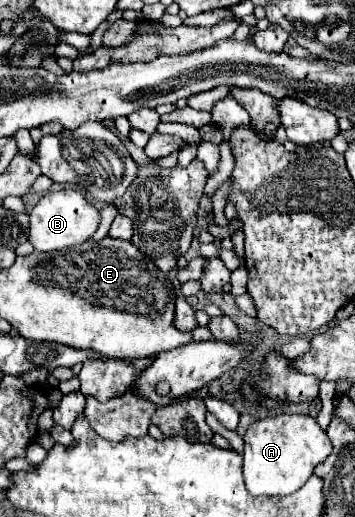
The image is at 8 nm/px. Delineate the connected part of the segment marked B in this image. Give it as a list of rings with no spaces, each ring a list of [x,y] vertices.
[[[57,190],[41,196],[41,200],[31,210],[29,222],[29,242],[33,244],[35,252],[53,252],[61,248],[69,248],[75,244],[83,244],[89,240],[97,226],[99,226],[99,212],[97,208],[87,202],[87,198],[77,190]]]

